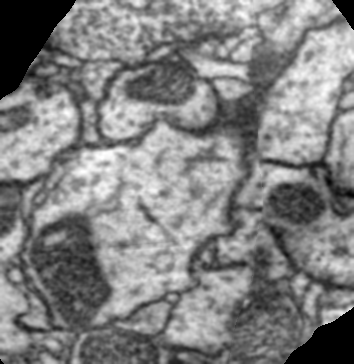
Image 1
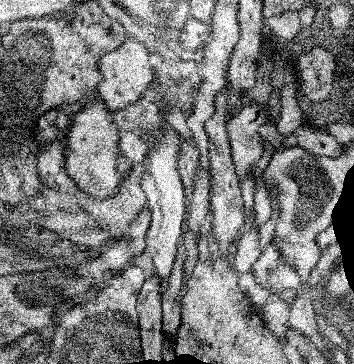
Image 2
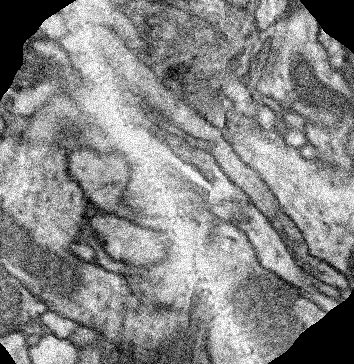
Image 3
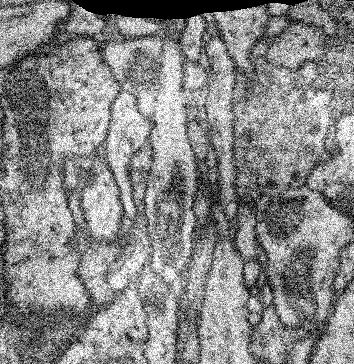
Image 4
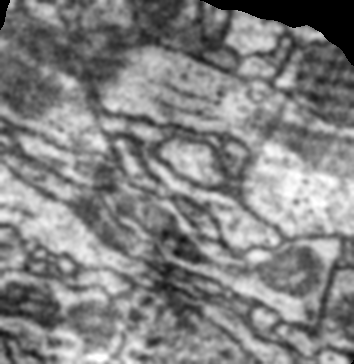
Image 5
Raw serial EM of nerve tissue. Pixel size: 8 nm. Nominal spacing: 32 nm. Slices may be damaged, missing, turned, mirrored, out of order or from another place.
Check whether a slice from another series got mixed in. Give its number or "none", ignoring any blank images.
1

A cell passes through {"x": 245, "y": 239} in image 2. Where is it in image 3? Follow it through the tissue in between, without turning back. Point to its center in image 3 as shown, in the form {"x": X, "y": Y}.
{"x": 296, "y": 137}

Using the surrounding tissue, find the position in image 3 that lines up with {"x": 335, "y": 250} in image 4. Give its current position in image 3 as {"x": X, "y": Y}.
{"x": 314, "y": 44}

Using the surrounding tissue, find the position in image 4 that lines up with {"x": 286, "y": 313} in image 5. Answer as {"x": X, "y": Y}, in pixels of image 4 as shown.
{"x": 178, "y": 58}

